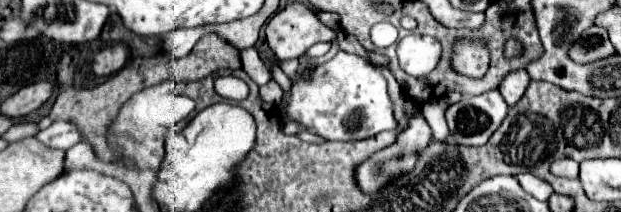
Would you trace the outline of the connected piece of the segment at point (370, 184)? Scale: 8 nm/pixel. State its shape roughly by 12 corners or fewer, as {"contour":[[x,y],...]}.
{"contour":[[406,101],[408,125],[394,145],[358,167],[364,193],[412,171],[432,141],[422,111]]}

